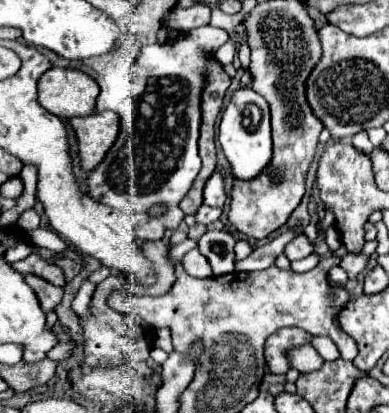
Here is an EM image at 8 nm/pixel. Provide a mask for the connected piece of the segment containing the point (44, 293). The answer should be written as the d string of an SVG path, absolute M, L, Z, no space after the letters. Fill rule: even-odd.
M24 274L24 280L26 280L26 284L36 292L36 296L38 296L38 300L40 300L44 312L54 310L54 308L60 304L60 300L62 300L62 288L58 288L58 286L46 282L46 280L42 280L40 276Z

